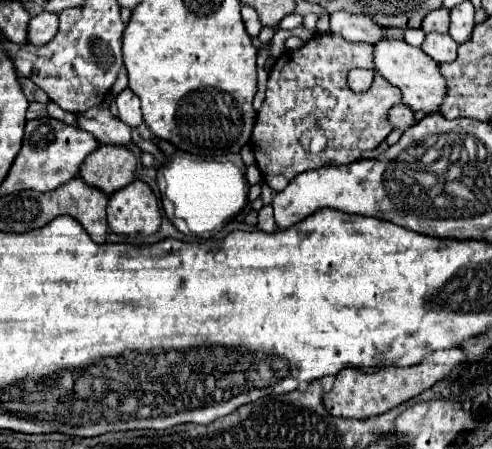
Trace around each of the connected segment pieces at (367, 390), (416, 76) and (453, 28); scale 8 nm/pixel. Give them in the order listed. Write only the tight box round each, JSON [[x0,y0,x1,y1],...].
[[322,348,464,420],[374,40,448,114],[450,2,476,44]]

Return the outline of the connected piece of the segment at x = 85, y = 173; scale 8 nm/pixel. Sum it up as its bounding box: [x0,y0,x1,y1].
[78,146,136,196]

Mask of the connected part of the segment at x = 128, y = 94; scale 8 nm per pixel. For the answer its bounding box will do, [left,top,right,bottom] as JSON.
[116,88,142,126]

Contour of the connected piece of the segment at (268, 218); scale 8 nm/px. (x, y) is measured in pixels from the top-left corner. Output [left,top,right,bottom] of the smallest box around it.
[258,206,276,232]

